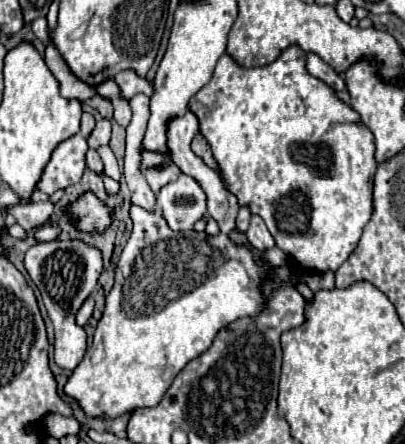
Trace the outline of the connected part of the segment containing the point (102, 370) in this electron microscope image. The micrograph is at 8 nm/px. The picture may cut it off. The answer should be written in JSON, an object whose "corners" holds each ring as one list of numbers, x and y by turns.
{"corners":[[192,112,168,120,168,148,172,150,174,164,184,174,190,174,204,188,210,202,210,210,214,210,214,220,220,226,220,234,212,236,210,246,206,234,194,230,170,230,158,208,156,212,146,212,132,204,130,216,134,222,134,232,128,244,124,246,120,262,116,266,116,282,110,294,106,296,106,308,96,326,92,348,84,354,82,362,74,368,68,382,64,384,64,394,74,398,88,418,118,418,122,414,132,412,134,408,154,408,170,388,174,376,186,366,186,362,210,348,220,328,234,322,236,318,254,316,262,310,264,294,260,292,260,282,264,276,268,276,266,268,258,266,248,250,236,250,236,246,226,236,226,232,234,230,234,220,240,206,236,196,224,190,220,176,190,150,190,140,196,132,198,118]]}

